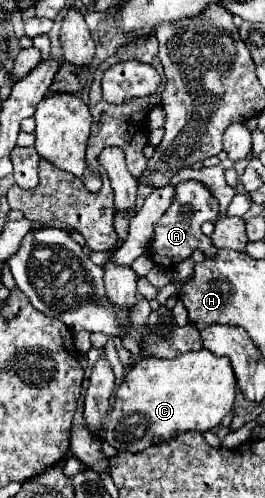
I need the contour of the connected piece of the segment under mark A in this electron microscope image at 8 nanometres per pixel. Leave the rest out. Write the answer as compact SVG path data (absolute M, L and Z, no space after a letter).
M183 180L175 186L175 198L169 206L169 210L163 214L159 224L155 226L155 236L149 248L149 256L157 266L177 266L185 258L193 254L193 250L203 250L205 256L215 254L215 246L211 244L211 238L207 238L201 232L201 224L207 220L217 220L219 214L219 202L217 198L205 188L205 184L197 180Z

